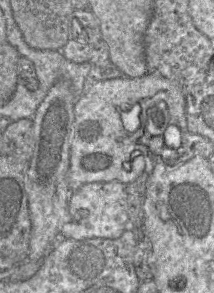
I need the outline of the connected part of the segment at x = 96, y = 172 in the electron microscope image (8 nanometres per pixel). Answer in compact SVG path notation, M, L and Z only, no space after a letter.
M147 72L139 78L123 76L98 81L77 97L67 174L68 185L72 191L93 182L119 181L127 185L144 172L146 159L155 155L140 143L143 134L143 131L138 130L142 125L141 113L146 113L145 133L152 136L162 135L168 124L166 121L155 120L151 112L151 108L160 101L167 104L170 124L179 127L181 131L187 131L184 93L176 81L158 72Z

